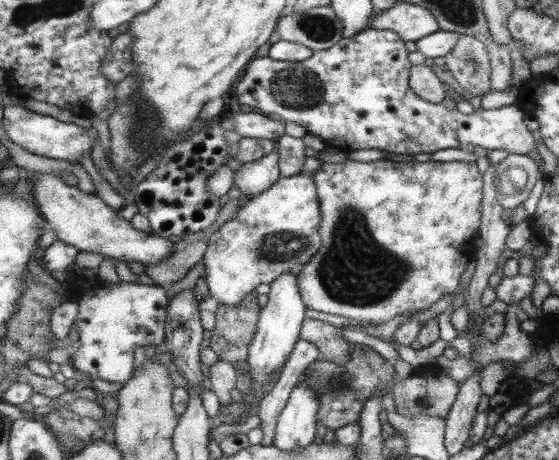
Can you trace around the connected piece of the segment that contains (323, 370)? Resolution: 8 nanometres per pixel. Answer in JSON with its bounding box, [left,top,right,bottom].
[304,344,395,431]

